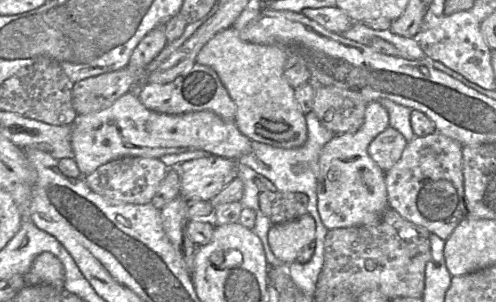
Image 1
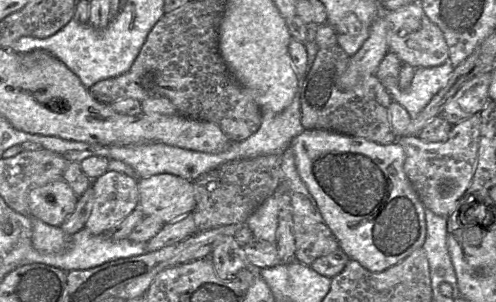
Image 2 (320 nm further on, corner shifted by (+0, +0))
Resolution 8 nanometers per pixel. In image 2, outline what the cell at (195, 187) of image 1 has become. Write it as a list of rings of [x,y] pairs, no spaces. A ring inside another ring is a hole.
[[[171,174],[139,179],[139,206],[144,216],[156,217],[163,224],[189,213],[196,205],[194,184]]]

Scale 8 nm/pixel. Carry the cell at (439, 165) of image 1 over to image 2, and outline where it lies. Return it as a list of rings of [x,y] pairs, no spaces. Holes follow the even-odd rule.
[[[480,115],[452,127],[445,142],[426,143],[418,136],[398,138],[405,152],[404,172],[426,209],[446,217],[454,212],[457,202],[471,184],[476,168],[480,140]]]

